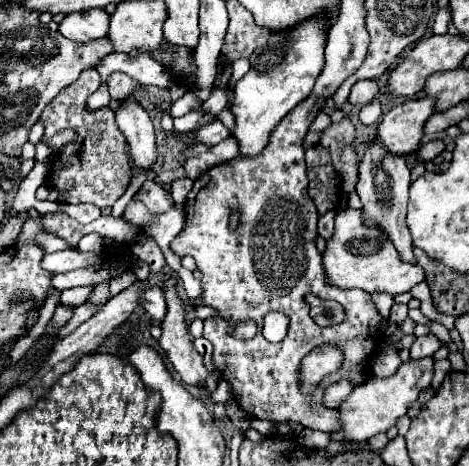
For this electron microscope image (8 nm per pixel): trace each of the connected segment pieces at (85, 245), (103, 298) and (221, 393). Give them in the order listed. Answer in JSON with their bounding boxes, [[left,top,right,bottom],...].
[[78,233,103,252],[87,280,109,308],[211,378,232,403]]

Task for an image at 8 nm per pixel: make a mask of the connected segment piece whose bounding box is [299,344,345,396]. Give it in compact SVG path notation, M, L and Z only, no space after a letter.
M321 344L319 348L315 348L315 352L309 352L303 358L301 370L299 370L301 392L305 396L311 396L327 374L333 374L341 368L343 358L345 358L343 350L333 344Z

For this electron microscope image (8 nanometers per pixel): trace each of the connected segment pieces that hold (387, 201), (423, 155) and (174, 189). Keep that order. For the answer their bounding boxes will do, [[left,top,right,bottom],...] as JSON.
[[357,146,417,264],[417,140,445,162],[171,178,193,204]]

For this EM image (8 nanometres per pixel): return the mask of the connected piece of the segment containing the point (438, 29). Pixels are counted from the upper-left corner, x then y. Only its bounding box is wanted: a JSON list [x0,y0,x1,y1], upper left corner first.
[433,8,449,34]

